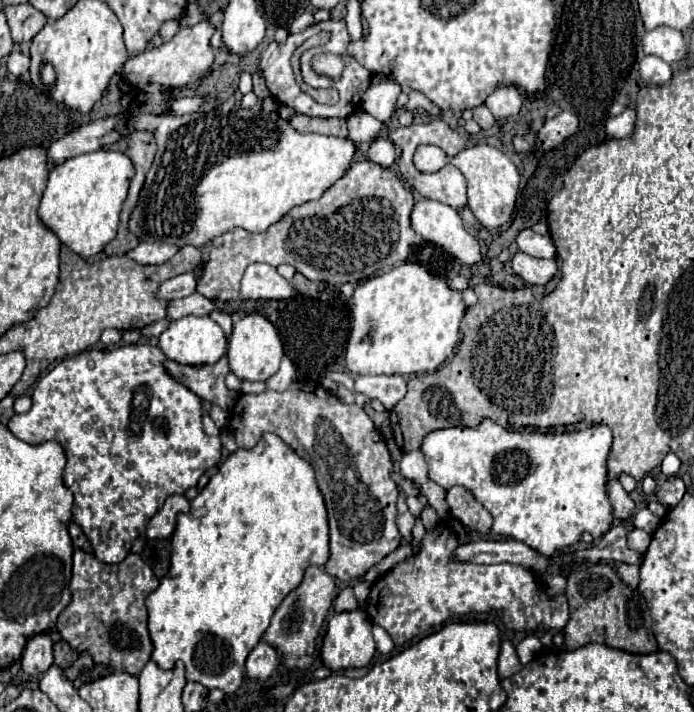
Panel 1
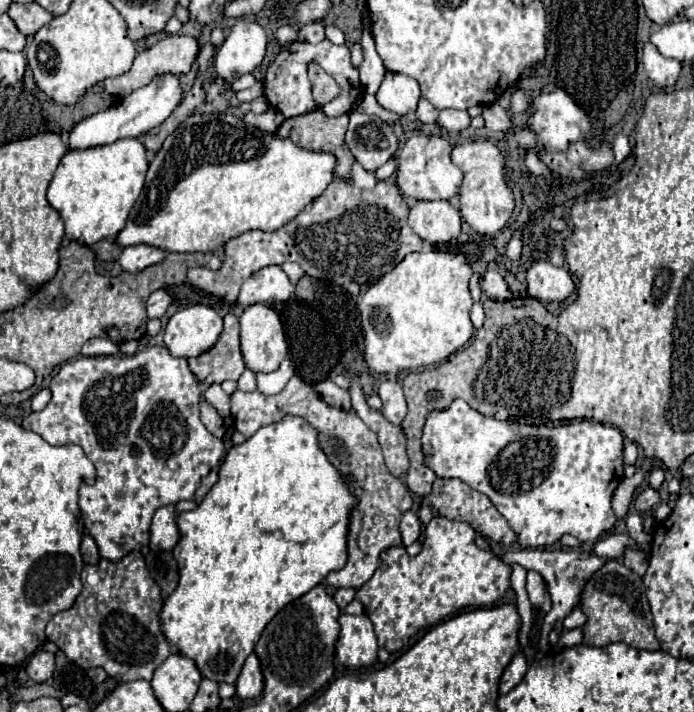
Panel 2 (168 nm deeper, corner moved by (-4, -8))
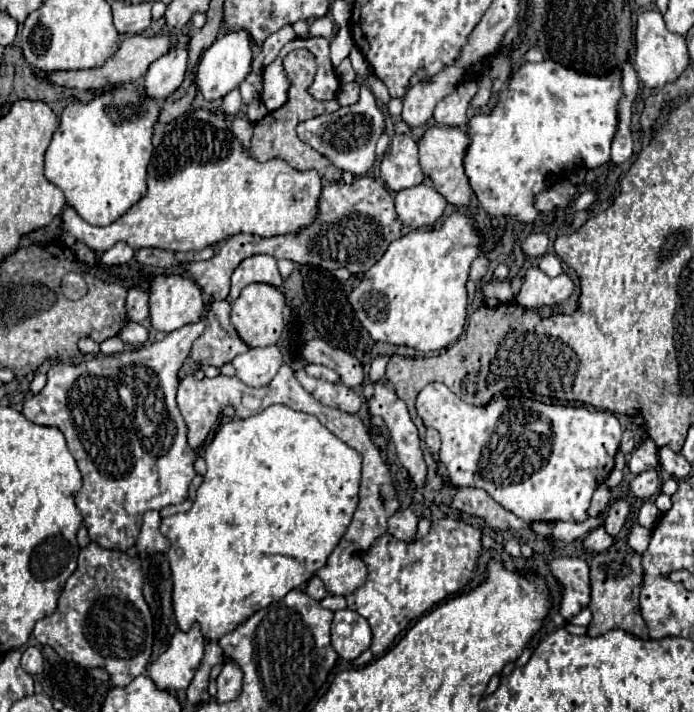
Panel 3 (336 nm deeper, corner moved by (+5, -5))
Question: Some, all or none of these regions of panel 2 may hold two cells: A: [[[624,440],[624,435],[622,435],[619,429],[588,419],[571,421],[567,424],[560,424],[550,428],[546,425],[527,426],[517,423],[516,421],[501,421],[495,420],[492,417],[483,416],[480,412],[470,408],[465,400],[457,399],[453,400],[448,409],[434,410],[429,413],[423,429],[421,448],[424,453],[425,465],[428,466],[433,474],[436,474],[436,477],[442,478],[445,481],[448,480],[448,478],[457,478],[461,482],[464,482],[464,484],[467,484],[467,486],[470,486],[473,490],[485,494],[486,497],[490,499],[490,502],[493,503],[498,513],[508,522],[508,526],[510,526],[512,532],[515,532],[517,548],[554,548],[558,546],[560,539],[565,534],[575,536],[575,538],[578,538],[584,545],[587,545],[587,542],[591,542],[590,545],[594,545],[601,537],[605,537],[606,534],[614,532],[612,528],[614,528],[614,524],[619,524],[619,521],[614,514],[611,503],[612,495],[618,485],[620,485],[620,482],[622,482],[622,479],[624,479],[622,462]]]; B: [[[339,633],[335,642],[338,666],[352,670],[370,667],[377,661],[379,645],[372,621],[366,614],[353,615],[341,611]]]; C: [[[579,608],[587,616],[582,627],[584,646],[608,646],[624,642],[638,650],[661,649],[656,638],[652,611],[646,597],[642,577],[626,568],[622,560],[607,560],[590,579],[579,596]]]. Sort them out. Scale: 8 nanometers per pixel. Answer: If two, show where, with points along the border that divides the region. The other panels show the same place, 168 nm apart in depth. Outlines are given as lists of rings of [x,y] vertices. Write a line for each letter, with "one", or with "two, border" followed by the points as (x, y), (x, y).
A: one
B: one
C: one

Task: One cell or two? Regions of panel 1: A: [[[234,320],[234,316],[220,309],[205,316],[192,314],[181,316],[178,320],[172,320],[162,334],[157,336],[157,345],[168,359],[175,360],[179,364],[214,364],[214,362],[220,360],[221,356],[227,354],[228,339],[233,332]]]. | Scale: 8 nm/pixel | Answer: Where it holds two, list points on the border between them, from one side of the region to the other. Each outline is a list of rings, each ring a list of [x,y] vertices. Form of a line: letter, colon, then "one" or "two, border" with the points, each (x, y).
A: two, border (208, 315), (222, 327), (227, 339)

